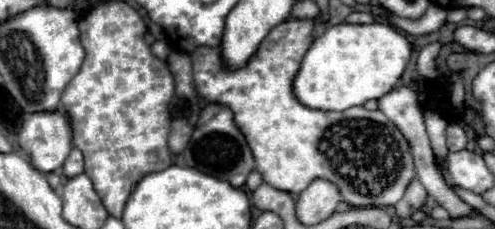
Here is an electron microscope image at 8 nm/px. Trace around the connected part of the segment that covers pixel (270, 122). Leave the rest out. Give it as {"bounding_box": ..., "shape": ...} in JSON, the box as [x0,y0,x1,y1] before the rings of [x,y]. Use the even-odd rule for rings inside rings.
{"bounding_box":[191,18,415,208],"shape":[[[289,18],[283,24],[275,26],[267,34],[267,38],[261,42],[257,54],[249,60],[249,64],[235,72],[227,72],[221,68],[219,48],[205,48],[205,46],[197,48],[191,54],[195,88],[207,102],[227,104],[235,112],[235,124],[243,128],[243,134],[247,136],[247,144],[251,144],[257,170],[261,172],[263,180],[271,184],[273,188],[289,192],[289,194],[299,194],[313,180],[321,178],[321,180],[331,180],[339,188],[343,202],[347,202],[353,208],[393,206],[403,198],[407,186],[415,178],[415,162],[413,162],[411,144],[399,132],[399,128],[391,120],[387,120],[387,116],[383,116],[383,112],[369,112],[363,106],[349,108],[345,112],[321,112],[321,110],[307,108],[295,98],[293,78],[299,72],[299,66],[307,48],[311,46],[311,34],[313,34],[313,20]],[[335,128],[341,128],[341,130],[335,136],[331,136]]]}

